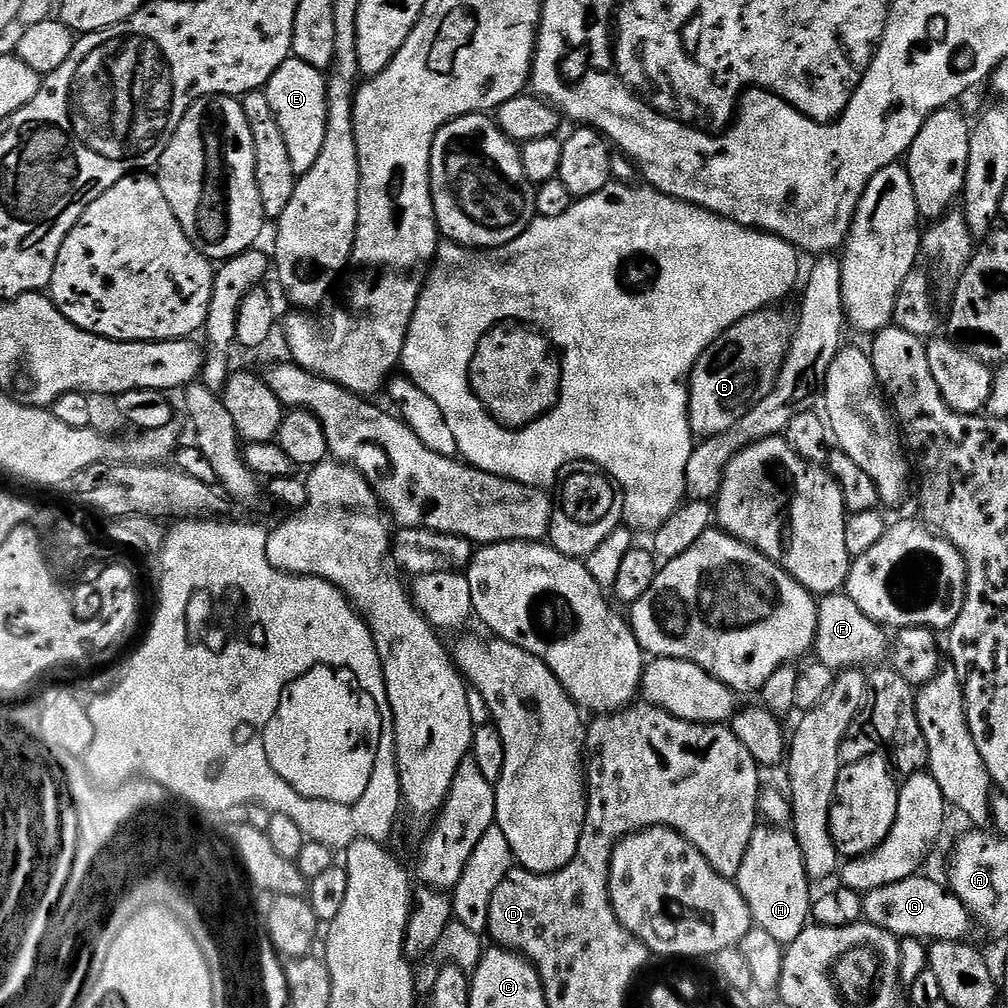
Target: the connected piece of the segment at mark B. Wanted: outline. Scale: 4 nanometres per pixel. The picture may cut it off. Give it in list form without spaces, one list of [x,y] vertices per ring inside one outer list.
[[[773,306],[742,318],[698,358],[688,379],[688,421],[693,437],[721,436],[775,390],[794,333],[793,317],[778,309]]]

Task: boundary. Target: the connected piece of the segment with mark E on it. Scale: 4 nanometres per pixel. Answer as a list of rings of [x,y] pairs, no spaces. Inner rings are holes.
[[[289,58],[282,62],[282,66],[278,66],[278,70],[274,70],[274,74],[268,79],[266,91],[270,98],[270,110],[274,110],[274,118],[278,118],[286,151],[290,153],[294,174],[297,178],[304,176],[310,166],[318,162],[318,154],[322,154],[322,142],[326,139],[328,81],[325,73],[310,66],[310,62]]]

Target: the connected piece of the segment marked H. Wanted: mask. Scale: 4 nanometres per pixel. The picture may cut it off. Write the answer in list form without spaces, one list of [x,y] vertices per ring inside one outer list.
[[[758,826],[754,830],[754,834],[750,838],[750,846],[746,846],[746,858],[742,858],[742,867],[739,868],[734,883],[736,889],[742,894],[742,898],[746,898],[746,906],[752,915],[753,925],[755,925],[757,928],[768,931],[772,937],[778,938],[778,942],[780,944],[785,946],[792,944],[794,942],[794,938],[798,938],[798,934],[802,934],[802,930],[809,927],[810,917],[812,914],[812,901],[814,899],[814,891],[812,892],[812,887],[814,887],[814,884],[808,875],[808,871],[806,870],[806,862],[802,858],[802,846],[798,846],[798,838],[787,827]]]

